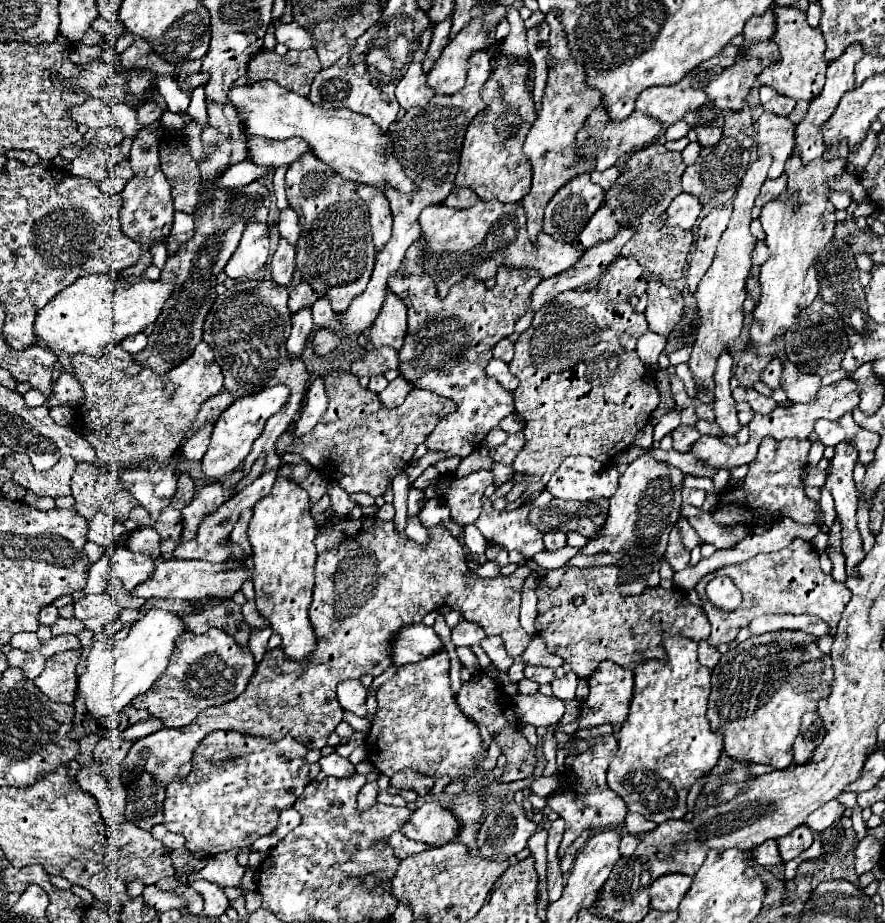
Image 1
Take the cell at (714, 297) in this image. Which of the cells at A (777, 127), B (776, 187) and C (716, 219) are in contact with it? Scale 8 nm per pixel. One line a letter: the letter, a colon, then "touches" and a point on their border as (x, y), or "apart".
A: touches (771, 163)
B: touches (759, 191)
C: touches (716, 248)

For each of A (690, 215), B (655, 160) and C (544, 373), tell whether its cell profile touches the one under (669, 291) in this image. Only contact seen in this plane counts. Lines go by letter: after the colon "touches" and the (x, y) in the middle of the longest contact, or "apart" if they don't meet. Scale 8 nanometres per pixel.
A: apart
B: touches (658, 279)
C: touches (646, 319)

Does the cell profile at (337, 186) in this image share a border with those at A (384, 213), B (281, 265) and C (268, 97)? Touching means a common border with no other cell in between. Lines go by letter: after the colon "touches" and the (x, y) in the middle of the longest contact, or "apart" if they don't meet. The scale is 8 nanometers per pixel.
A: touches (368, 216)
B: touches (295, 258)
C: touches (332, 169)

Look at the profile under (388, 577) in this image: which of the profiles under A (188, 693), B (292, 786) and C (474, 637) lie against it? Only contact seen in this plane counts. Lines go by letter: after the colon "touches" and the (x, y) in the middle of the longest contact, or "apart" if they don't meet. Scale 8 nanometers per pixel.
A: touches (214, 705)
B: touches (240, 733)
C: touches (476, 622)

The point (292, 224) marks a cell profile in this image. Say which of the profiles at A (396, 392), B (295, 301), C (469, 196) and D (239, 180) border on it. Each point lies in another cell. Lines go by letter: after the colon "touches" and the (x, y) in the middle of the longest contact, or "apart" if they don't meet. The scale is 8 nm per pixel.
A: apart
B: apart
C: apart
D: apart

